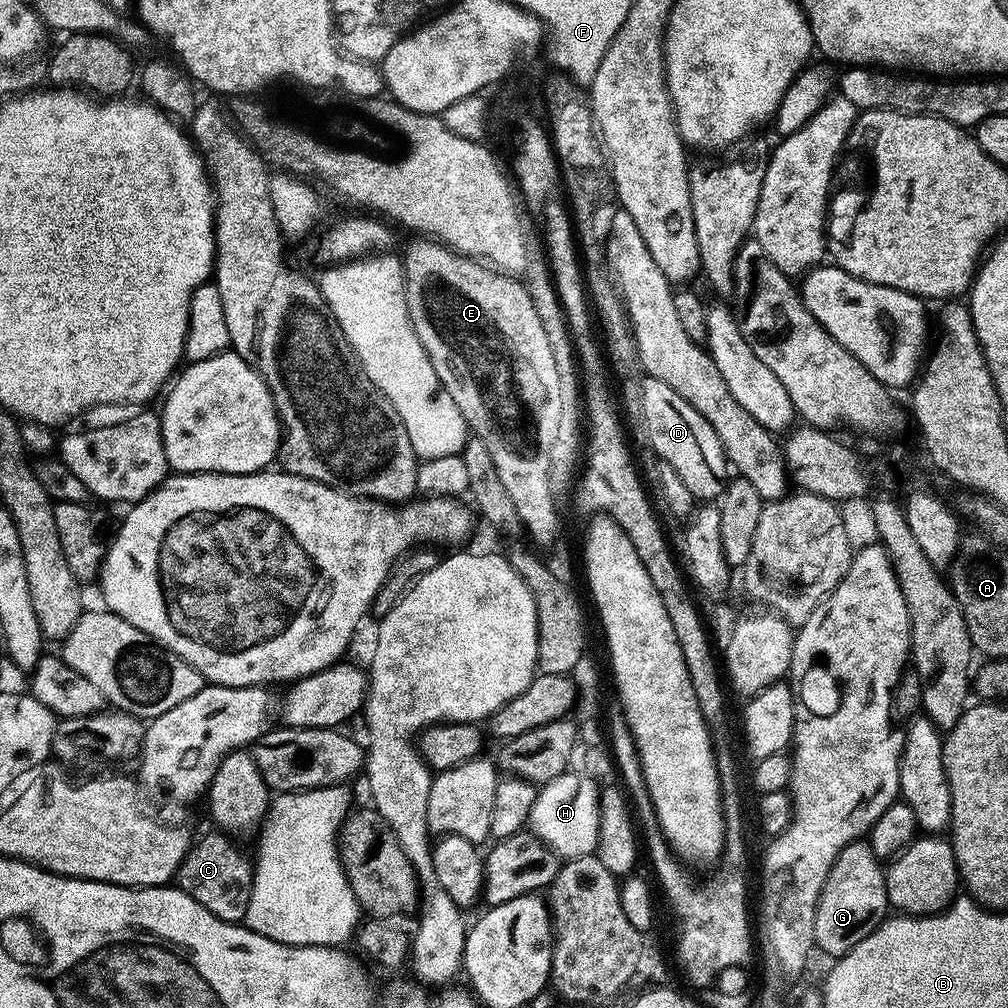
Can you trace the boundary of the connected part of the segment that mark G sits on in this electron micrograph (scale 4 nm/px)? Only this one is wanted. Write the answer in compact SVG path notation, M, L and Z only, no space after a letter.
M867 842L848 844L838 854L830 874L826 878L823 890L816 903L816 917L814 918L814 944L831 958L844 956L858 942L862 942L864 936L869 936L879 924L884 923L890 912L888 895L886 894L886 882L884 881L885 869L882 867L881 857L872 853L872 846Z

